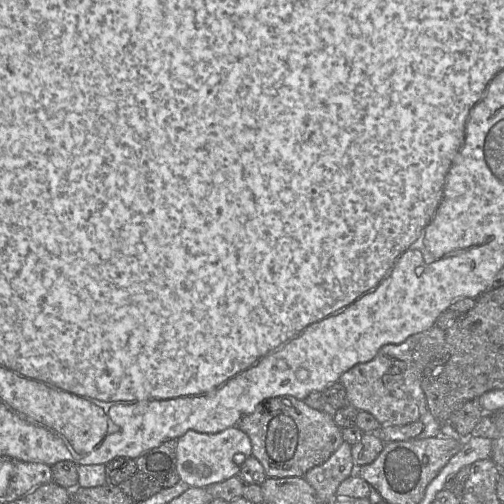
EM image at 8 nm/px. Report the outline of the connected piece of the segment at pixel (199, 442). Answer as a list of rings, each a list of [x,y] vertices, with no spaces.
[[[236,425],[213,434],[189,430],[176,441],[175,469],[180,480],[190,487],[209,487],[239,474],[240,467],[233,461],[235,454],[252,456],[248,435]]]

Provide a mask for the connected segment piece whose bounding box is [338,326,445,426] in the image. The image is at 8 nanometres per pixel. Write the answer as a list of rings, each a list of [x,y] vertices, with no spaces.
[[[433,326],[400,344],[384,345],[372,360],[356,364],[340,376],[338,382],[346,389],[348,403],[358,411],[371,413],[381,426],[403,426],[419,421],[428,411],[421,389],[422,371],[444,343],[445,331]]]

